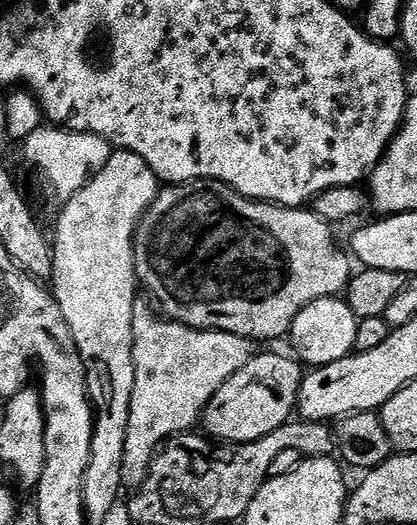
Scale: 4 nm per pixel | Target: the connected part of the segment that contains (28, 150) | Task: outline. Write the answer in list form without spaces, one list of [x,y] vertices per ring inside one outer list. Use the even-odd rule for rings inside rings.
[[[42,127],[35,130],[23,142],[23,149],[26,159],[41,168],[42,175],[49,180],[50,187],[61,199],[68,199],[82,189],[89,178],[105,166],[111,152],[109,142],[104,141],[99,135],[71,133],[68,129],[60,127]]]

